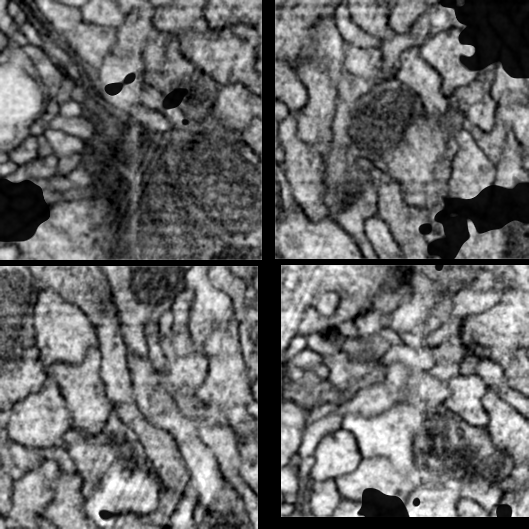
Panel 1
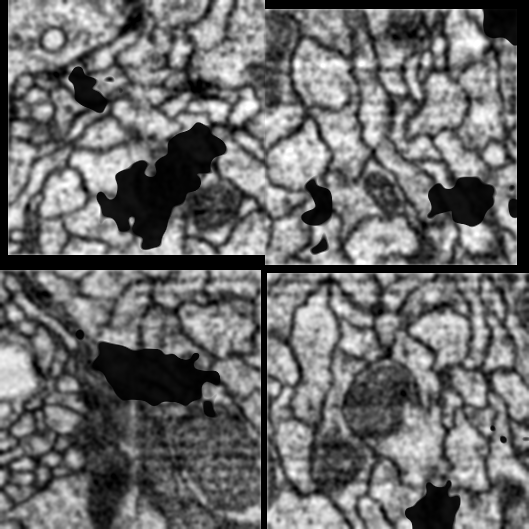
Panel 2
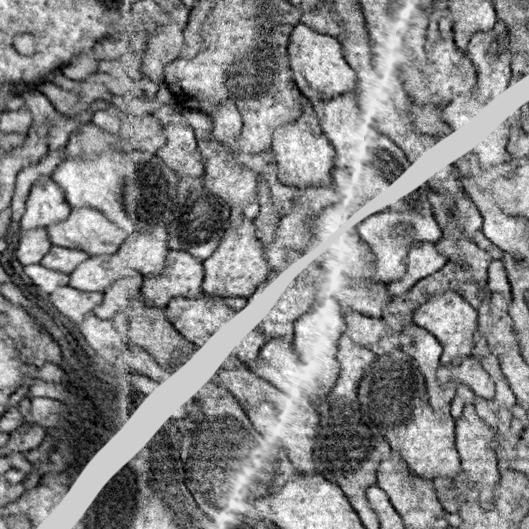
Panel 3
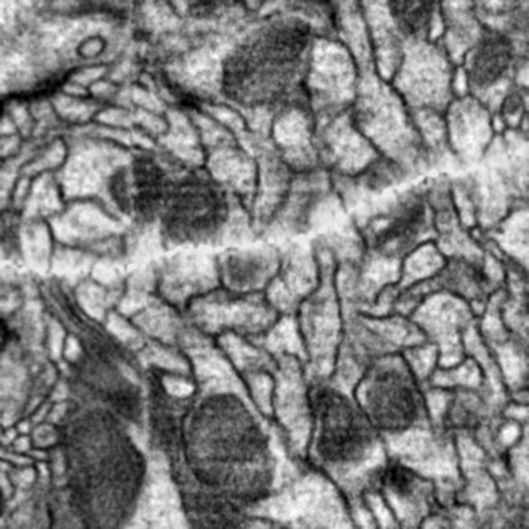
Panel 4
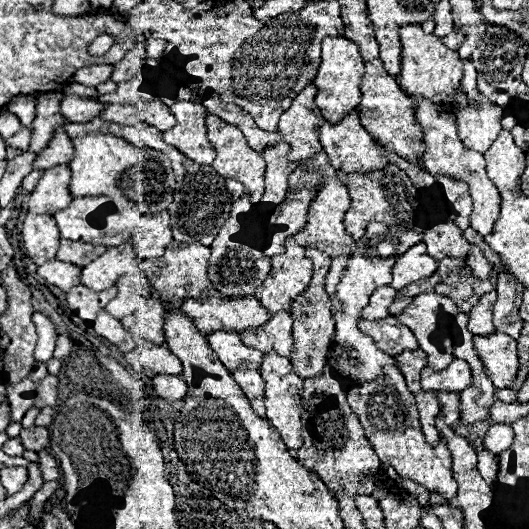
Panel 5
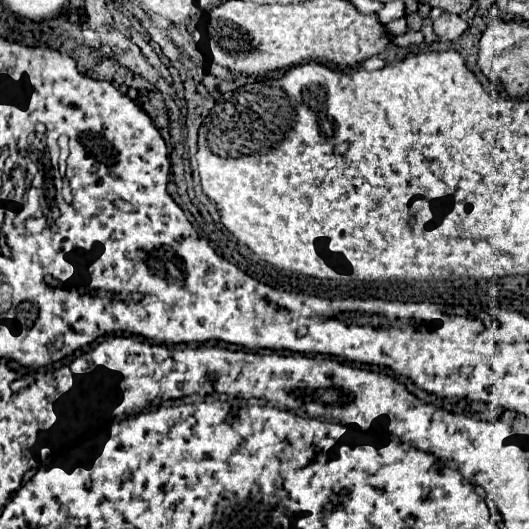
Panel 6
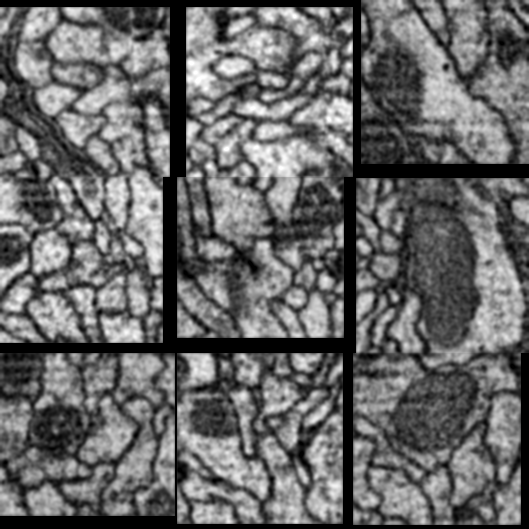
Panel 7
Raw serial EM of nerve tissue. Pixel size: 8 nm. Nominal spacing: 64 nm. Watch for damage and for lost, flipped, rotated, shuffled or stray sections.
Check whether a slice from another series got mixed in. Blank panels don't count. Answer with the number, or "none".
6

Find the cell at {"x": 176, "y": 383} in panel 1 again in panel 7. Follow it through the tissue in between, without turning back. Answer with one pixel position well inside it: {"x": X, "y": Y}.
{"x": 239, "y": 215}

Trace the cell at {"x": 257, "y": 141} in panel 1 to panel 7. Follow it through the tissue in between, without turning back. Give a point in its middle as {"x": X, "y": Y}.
{"x": 434, "y": 15}

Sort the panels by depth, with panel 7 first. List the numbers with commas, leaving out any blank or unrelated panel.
7, 5, 4, 3, 2, 1

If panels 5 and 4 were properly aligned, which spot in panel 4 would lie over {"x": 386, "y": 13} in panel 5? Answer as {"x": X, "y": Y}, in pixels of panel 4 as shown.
{"x": 378, "y": 15}

